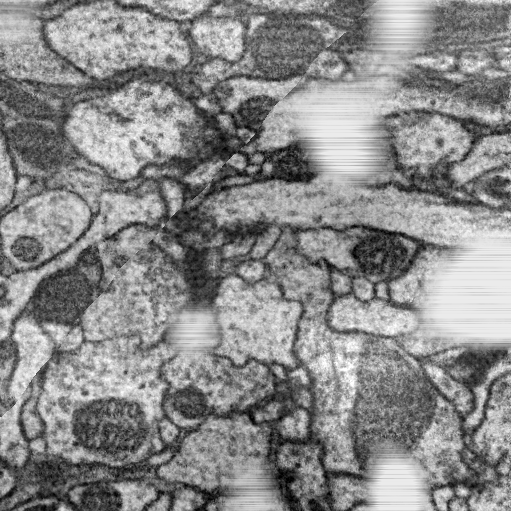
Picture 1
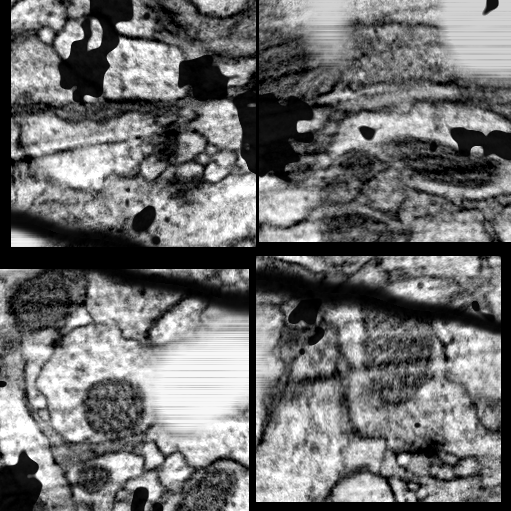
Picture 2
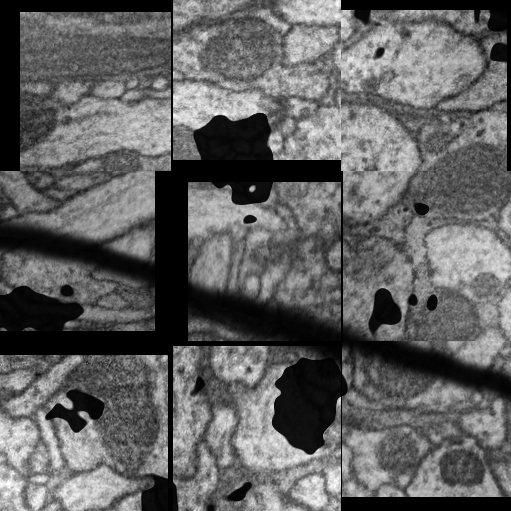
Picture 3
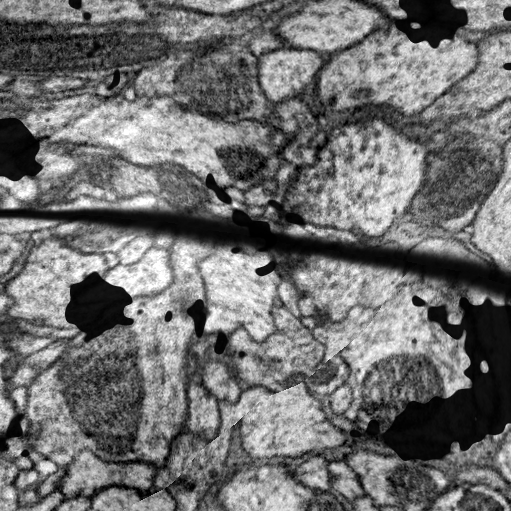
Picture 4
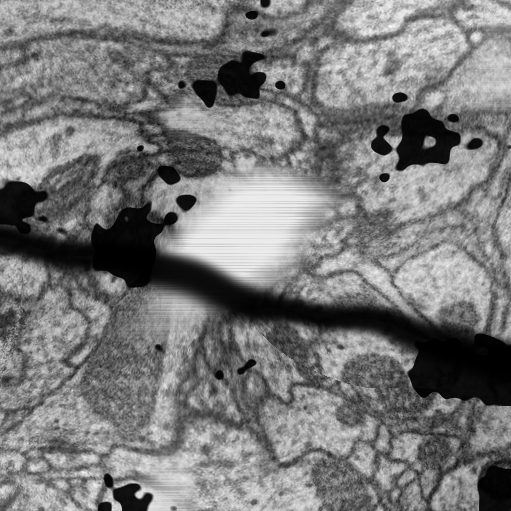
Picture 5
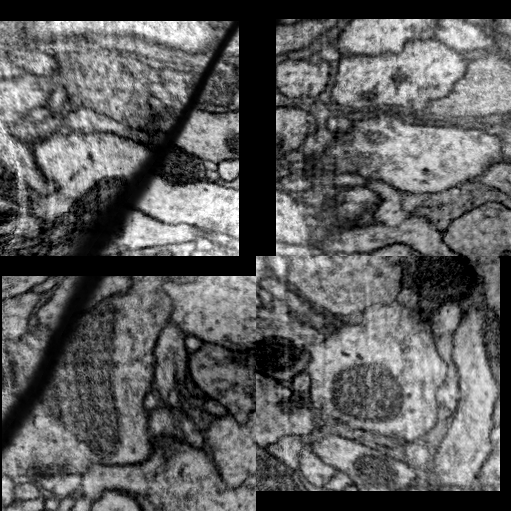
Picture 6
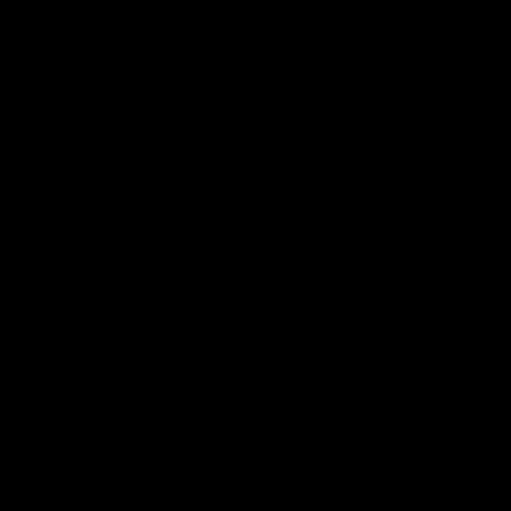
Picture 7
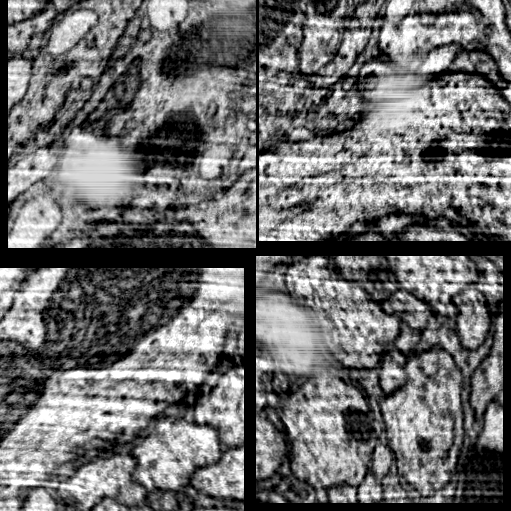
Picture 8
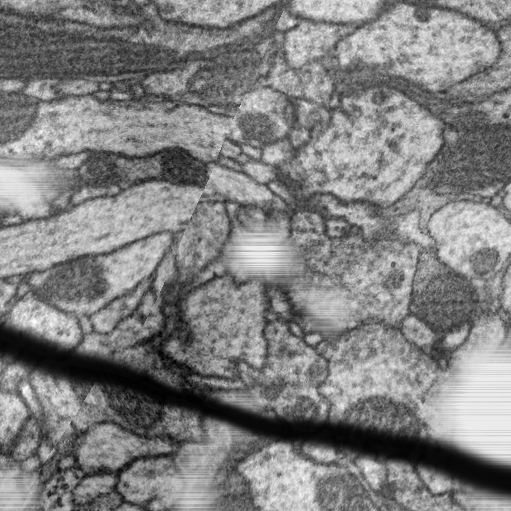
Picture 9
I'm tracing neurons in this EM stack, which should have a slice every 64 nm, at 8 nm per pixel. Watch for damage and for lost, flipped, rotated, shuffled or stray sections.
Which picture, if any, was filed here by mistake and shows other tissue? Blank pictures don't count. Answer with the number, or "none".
8

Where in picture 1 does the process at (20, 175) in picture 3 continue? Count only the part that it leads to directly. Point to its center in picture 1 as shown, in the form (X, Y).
(494, 150)

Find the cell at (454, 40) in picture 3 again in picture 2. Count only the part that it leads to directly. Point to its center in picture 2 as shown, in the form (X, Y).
(141, 69)

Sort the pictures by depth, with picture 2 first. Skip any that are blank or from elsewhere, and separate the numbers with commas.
2, 5, 6, 1, 4, 9, 3

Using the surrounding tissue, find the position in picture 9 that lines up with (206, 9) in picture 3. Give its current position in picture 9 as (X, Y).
(196, 41)

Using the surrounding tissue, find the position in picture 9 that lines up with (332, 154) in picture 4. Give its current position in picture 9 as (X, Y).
(348, 120)

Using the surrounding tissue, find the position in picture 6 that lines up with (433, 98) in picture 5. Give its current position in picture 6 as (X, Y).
(436, 106)

